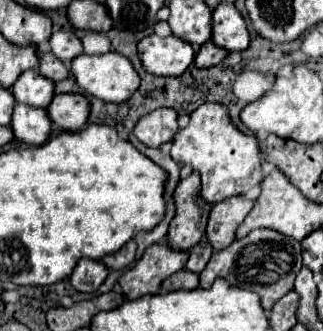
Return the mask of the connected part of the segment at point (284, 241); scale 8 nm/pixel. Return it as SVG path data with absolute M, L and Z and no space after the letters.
M255 229L243 239L235 239L227 249L221 249L211 255L207 267L201 271L201 287L211 287L217 277L227 279L231 285L255 291L261 297L261 305L271 309L277 299L287 295L293 289L297 271L303 267L301 261L301 243L281 235L273 229Z

